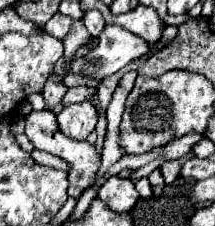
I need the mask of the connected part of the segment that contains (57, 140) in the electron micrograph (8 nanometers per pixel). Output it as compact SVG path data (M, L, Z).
M50 110L30 112L26 116L26 136L30 138L30 142L34 144L34 148L50 152L54 156L60 156L60 158L64 158L72 166L72 170L68 172L68 180L70 180L68 194L70 196L80 196L88 186L94 184L94 176L98 172L98 166L100 166L100 156L96 154L96 150L94 150L92 144L88 144L88 142L76 142L76 140L64 136L60 132L60 128L58 128L54 112L50 112Z

